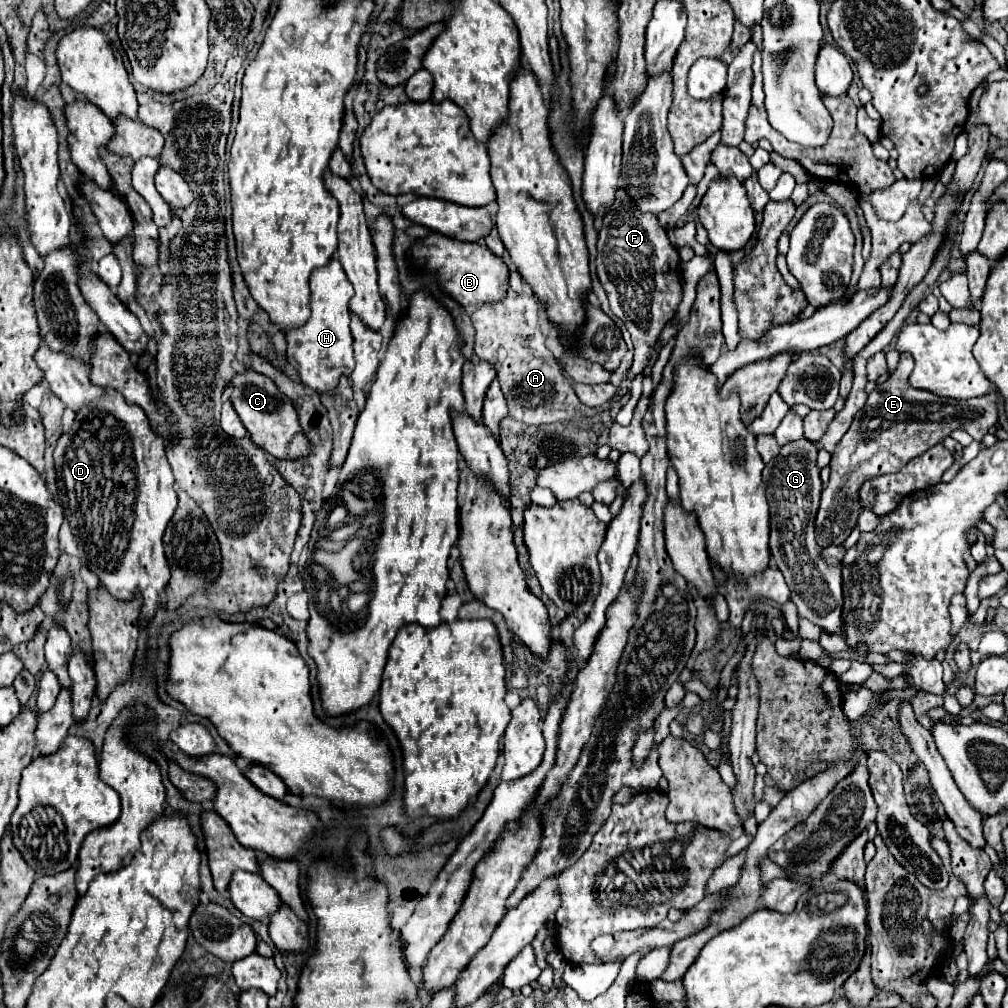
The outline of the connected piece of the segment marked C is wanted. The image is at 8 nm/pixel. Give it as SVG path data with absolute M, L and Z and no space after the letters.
M249 369L245 375L237 375L229 385L233 387L233 407L255 445L275 455L277 459L303 459L311 455L313 443L309 443L309 437L299 427L299 413L295 409L295 403L283 395L269 377Z

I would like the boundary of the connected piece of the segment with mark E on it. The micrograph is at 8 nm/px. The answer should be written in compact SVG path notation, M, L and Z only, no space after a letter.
M903 353L895 373L869 393L865 407L857 411L849 431L843 435L835 447L835 453L831 455L831 477L823 489L821 507L815 521L815 535L821 547L843 543L857 527L857 519L863 509L859 503L859 489L867 479L897 473L905 463L909 463L909 459L941 443L943 437L949 437L955 429L963 429L975 441L981 441L999 421L997 391L967 401L945 399L931 391L911 387L905 367L913 367L913 357L909 353Z

